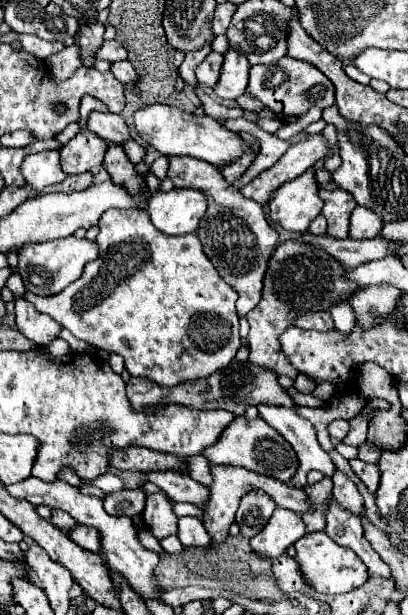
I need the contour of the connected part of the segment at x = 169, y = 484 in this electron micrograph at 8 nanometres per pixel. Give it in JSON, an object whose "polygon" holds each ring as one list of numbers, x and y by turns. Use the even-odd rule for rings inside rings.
{"polygon":[[163,470,163,472,149,472,149,482,159,486,173,502,191,502,195,506,203,506,207,502,209,490,195,482,189,474,181,474,179,470]]}

